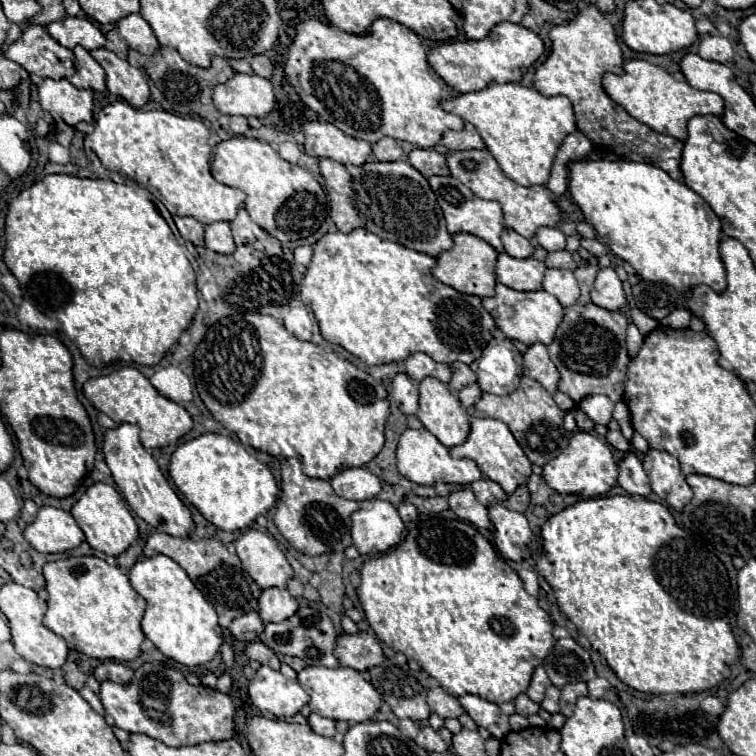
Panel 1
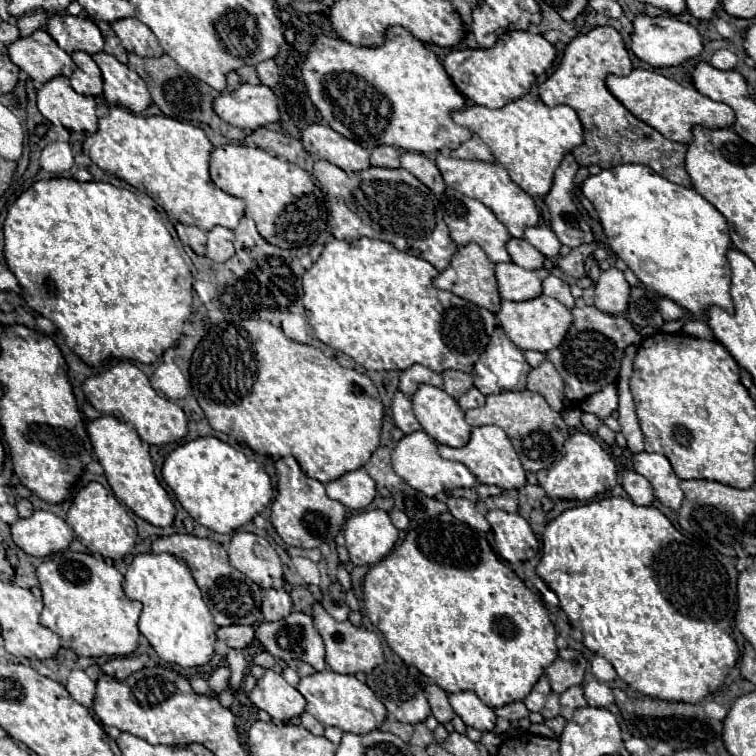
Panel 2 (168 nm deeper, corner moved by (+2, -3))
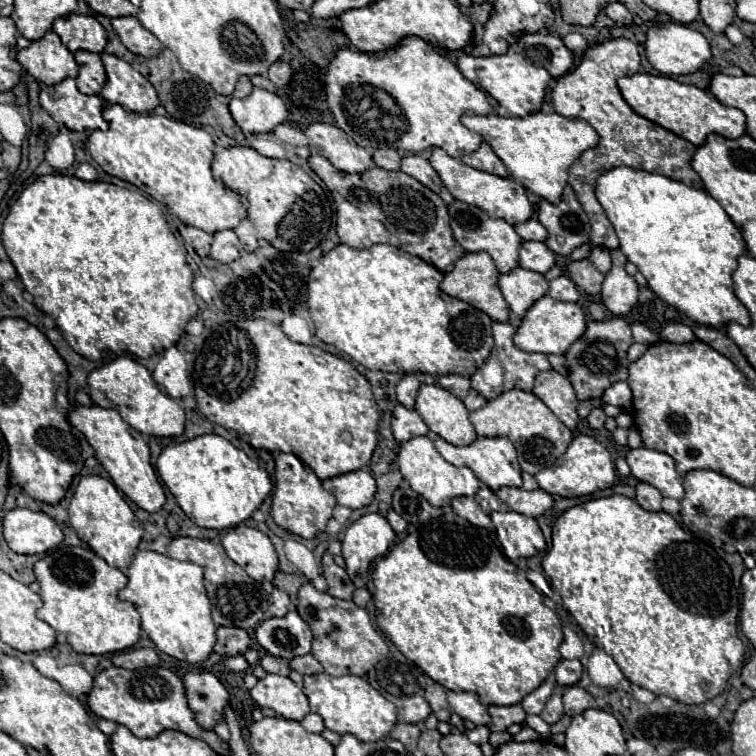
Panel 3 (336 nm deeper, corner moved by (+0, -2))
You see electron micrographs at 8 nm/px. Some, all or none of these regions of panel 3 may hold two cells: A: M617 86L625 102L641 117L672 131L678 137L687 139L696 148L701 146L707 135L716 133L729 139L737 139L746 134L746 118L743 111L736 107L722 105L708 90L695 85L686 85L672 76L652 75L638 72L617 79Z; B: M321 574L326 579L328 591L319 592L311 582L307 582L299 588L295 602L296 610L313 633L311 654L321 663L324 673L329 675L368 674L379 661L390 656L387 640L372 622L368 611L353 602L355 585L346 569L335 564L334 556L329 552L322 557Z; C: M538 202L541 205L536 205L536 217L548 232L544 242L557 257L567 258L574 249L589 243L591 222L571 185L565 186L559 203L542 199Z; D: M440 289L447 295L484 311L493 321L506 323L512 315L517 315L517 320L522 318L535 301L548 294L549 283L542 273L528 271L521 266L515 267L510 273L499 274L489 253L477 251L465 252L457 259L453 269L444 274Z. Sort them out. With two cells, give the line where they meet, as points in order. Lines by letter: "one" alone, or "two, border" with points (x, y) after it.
A: one
B: two, border (326, 591), (336, 598), (351, 600)
C: one
D: two, border (500, 274), (497, 277), (498, 287), (511, 315)

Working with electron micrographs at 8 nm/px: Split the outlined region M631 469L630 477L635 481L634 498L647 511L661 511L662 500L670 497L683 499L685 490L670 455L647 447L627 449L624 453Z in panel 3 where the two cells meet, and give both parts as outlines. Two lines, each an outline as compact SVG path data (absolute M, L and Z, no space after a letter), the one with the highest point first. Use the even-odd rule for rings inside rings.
M644 446L627 449L624 455L631 469L630 477L633 481L649 483L658 489L663 498L670 497L681 502L685 495L682 476L677 473L670 455Z
M635 481L633 483L635 488L636 497L634 498L643 509L647 511L661 511L662 500L664 499L658 489L655 489L653 485L645 483L643 481Z

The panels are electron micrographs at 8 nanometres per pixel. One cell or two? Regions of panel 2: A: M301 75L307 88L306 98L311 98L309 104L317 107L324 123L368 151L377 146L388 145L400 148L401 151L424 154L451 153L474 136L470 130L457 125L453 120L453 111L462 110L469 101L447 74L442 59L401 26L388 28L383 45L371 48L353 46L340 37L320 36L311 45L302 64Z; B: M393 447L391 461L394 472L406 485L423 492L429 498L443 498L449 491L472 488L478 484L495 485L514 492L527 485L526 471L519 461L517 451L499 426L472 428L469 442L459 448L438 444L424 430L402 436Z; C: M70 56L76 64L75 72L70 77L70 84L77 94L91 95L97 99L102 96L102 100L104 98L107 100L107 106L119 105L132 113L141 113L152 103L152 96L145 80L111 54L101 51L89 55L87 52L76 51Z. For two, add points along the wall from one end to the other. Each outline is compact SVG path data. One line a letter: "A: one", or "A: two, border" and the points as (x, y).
A: one
B: two, border (438, 444), (436, 450), (442, 457), (460, 461), (479, 483)
C: two, border (92, 55), (91, 57), (100, 69), (102, 76), (102, 95)

